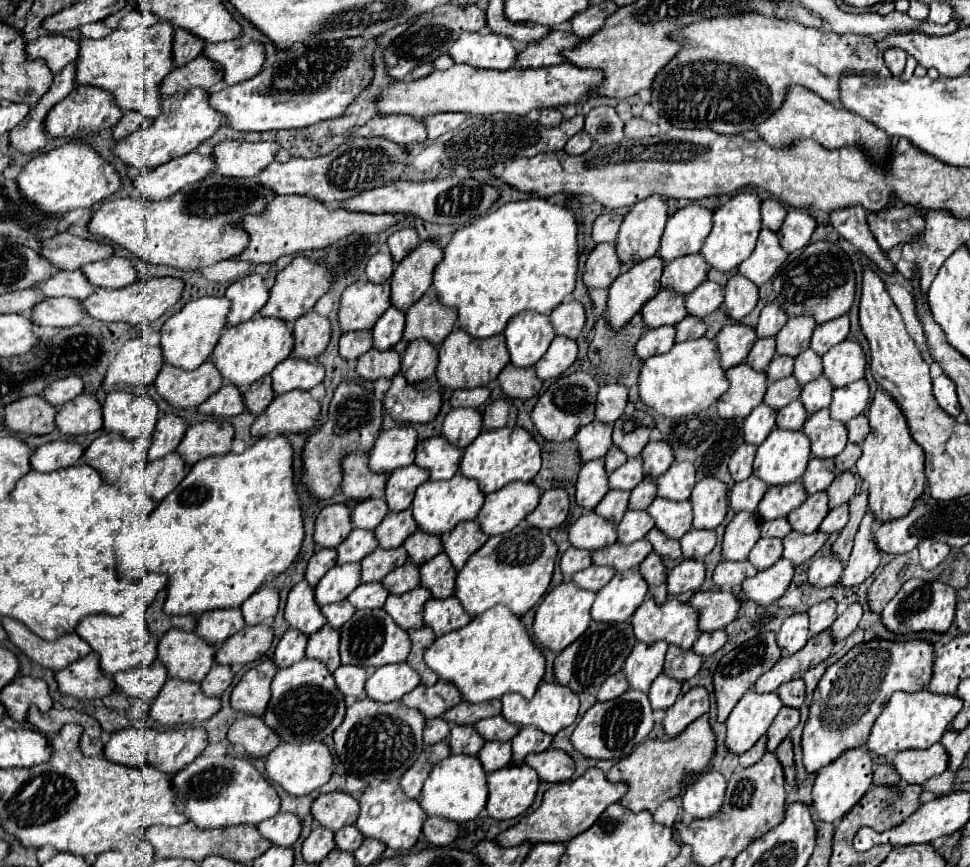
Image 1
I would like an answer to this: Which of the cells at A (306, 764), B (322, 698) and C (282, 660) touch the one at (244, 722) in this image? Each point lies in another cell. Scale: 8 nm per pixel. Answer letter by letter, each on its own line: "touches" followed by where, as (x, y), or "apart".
A: touches (272, 750)
B: touches (271, 728)
C: apart

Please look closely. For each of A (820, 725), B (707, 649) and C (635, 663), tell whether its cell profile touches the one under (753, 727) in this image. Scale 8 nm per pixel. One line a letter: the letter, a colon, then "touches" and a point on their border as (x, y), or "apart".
A: apart
B: apart
C: apart

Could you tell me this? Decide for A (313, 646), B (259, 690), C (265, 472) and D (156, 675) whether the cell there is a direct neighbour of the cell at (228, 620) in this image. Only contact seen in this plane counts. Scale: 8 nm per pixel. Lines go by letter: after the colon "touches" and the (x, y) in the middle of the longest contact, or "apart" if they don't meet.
A: apart
B: apart
C: touches (219, 608)
D: apart

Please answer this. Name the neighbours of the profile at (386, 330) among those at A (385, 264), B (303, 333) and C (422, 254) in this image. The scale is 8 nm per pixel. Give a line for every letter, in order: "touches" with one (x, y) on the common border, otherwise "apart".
A: apart
B: apart
C: touches (398, 308)

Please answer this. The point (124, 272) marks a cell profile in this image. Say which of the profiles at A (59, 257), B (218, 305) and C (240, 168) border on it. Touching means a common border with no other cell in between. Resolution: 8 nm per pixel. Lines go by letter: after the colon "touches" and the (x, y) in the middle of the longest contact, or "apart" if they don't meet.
A: touches (96, 261)
B: apart
C: apart

